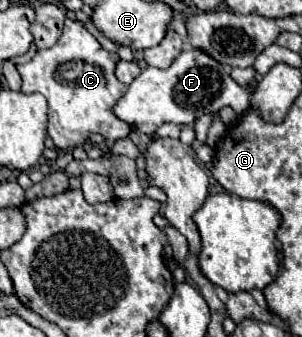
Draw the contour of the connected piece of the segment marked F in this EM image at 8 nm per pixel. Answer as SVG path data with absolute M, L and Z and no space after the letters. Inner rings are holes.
M197 48L183 50L177 60L167 70L147 66L127 88L125 96L115 106L115 116L133 126L139 132L153 136L153 132L165 124L193 124L199 116L217 112L225 106L231 106L237 114L243 114L249 106L251 94L241 88L225 70L223 64L217 64L205 52L197 52Z

